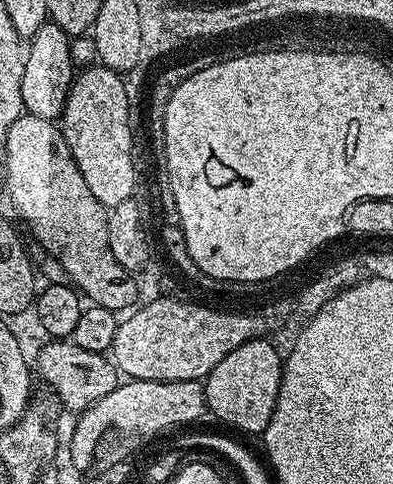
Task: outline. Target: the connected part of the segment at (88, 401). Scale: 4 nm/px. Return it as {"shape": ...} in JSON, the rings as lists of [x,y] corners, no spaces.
{"shape":[[[52,338],[40,348],[40,353],[36,356],[36,364],[34,360],[34,368],[40,371],[40,376],[60,395],[60,400],[66,407],[72,411],[72,414],[85,412],[90,406],[94,406],[98,402],[102,402],[102,398],[106,398],[106,394],[110,394],[116,389],[118,383],[118,373],[115,364],[103,352],[95,352],[94,350],[82,350],[82,346],[72,343],[68,338]]]}

